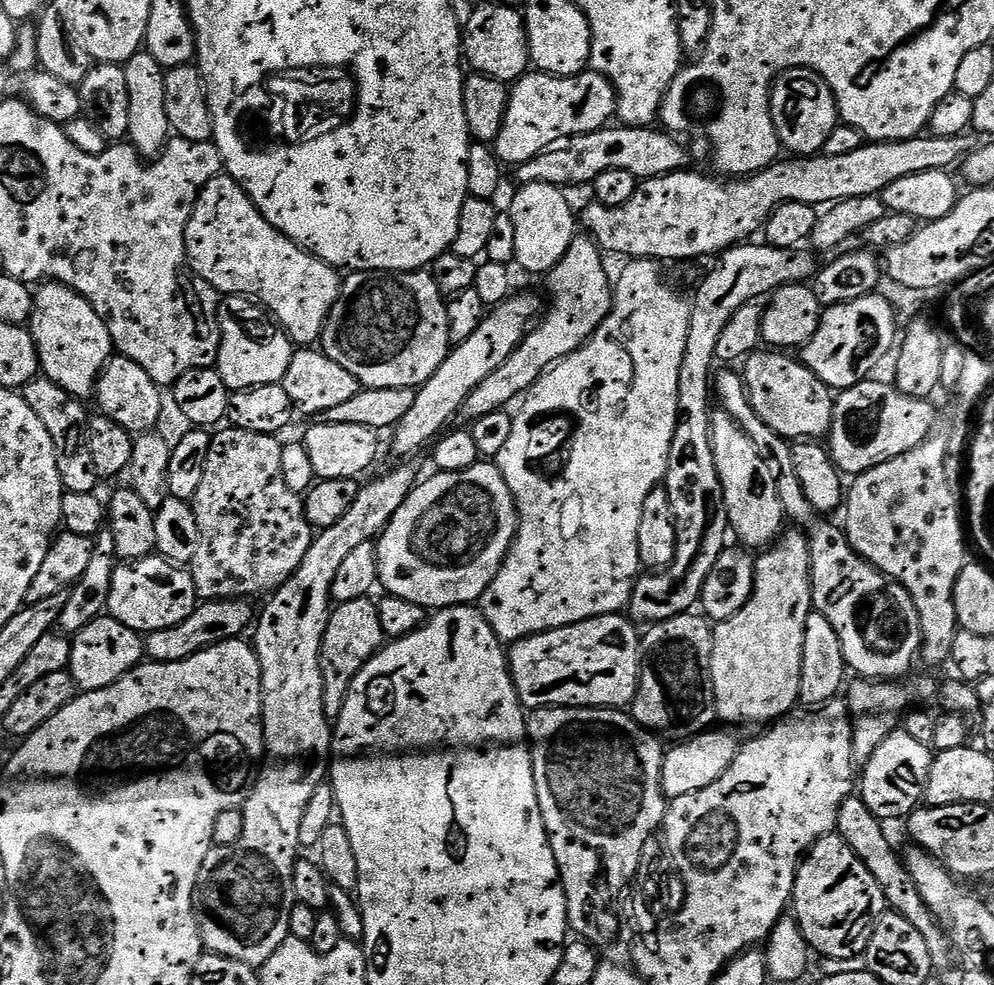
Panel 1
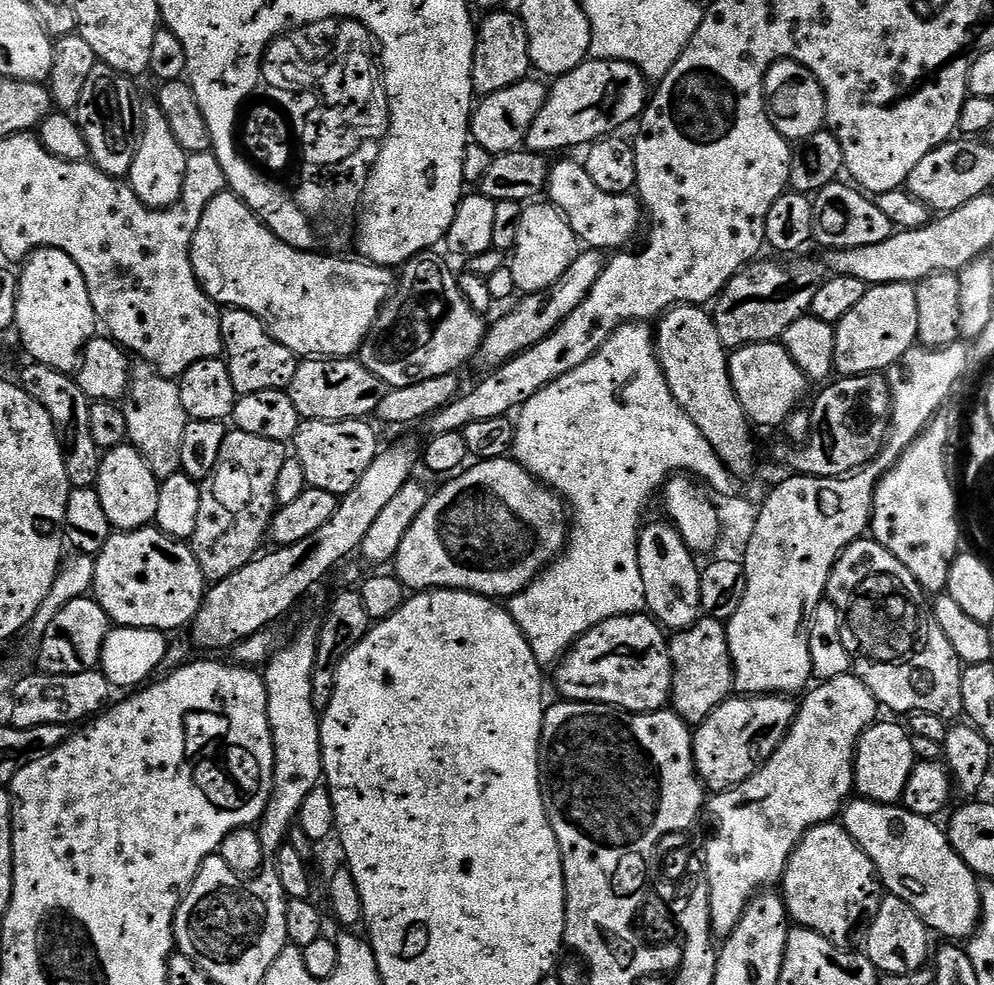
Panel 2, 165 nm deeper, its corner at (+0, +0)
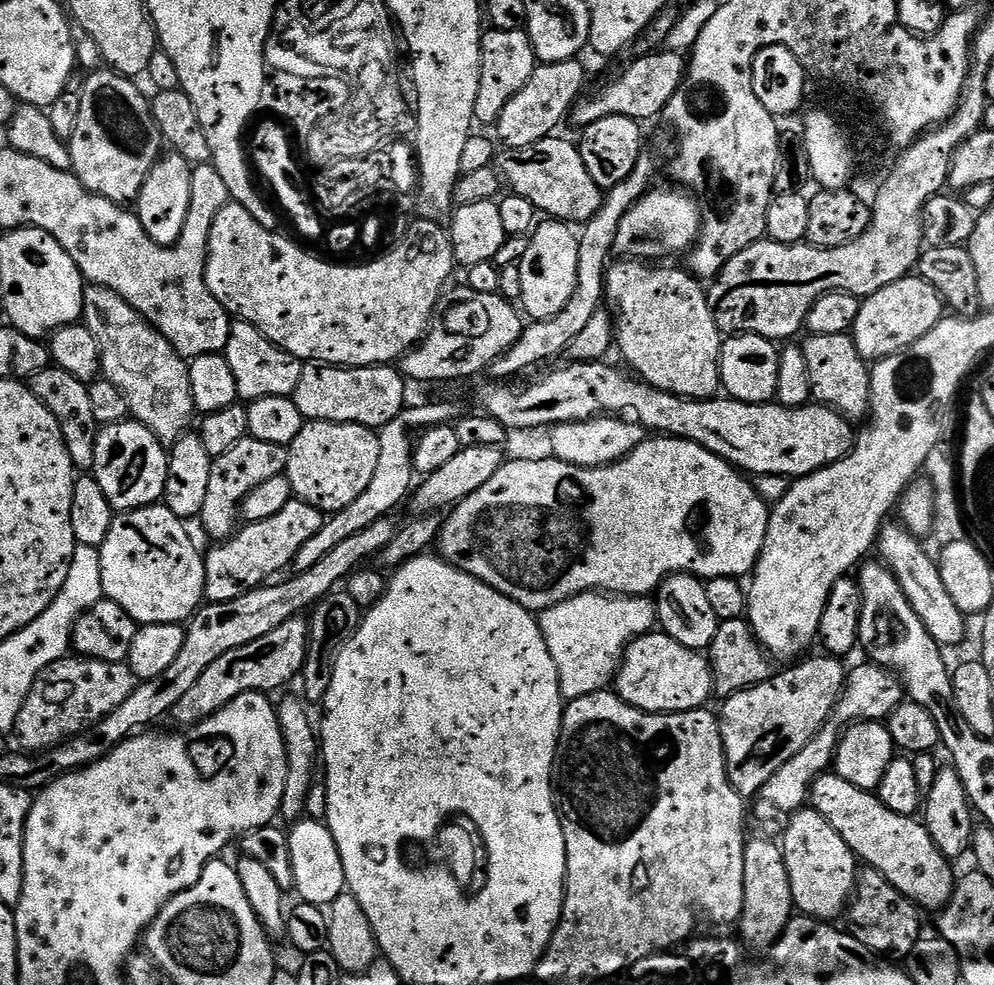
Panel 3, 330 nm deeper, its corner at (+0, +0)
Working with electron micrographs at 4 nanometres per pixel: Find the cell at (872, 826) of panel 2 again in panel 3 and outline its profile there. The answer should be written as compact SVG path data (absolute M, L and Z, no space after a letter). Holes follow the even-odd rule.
M825 774L816 780L812 787L810 804L818 814L822 814L822 818L826 818L826 822L830 822L830 826L834 826L834 830L838 830L838 834L842 834L846 846L850 846L855 856L863 863L865 860L873 871L881 872L899 892L913 900L921 909L943 910L951 904L952 894L958 885L958 876L952 873L952 868L948 865L951 864L949 857L938 850L934 838L930 838L927 828L916 816L894 814L894 810L882 803L876 792L862 790L835 774Z

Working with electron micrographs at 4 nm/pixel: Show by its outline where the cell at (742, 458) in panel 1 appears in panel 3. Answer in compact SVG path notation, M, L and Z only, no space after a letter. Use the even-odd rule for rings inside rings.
M624 258L613 263L606 273L606 300L613 304L614 309L615 347L618 352L620 348L629 364L627 367L644 383L691 400L710 400L721 391L722 333L714 322L705 285L691 272L679 272L676 268L647 268L639 259Z

